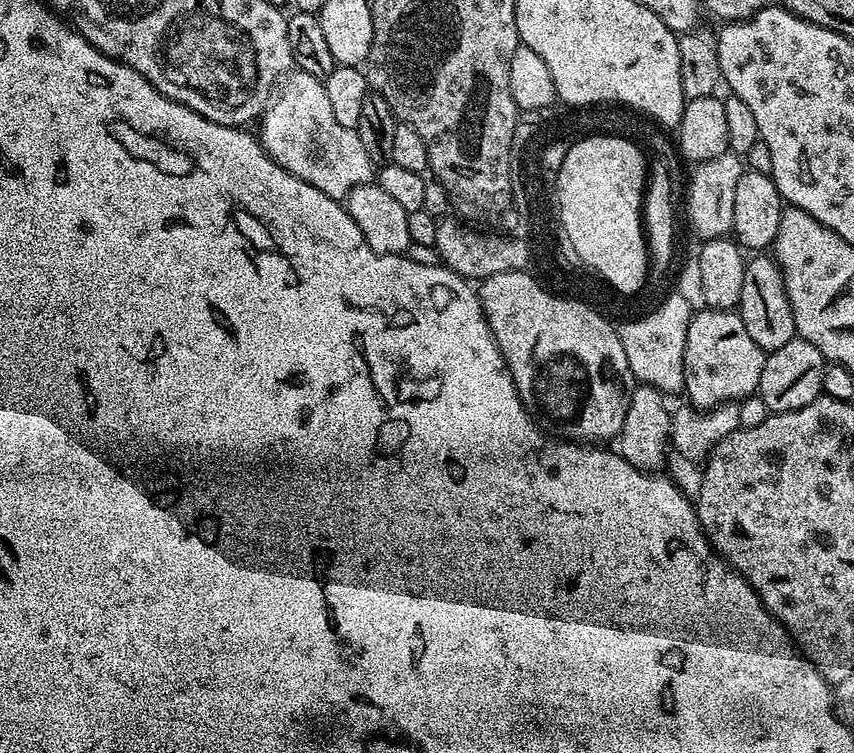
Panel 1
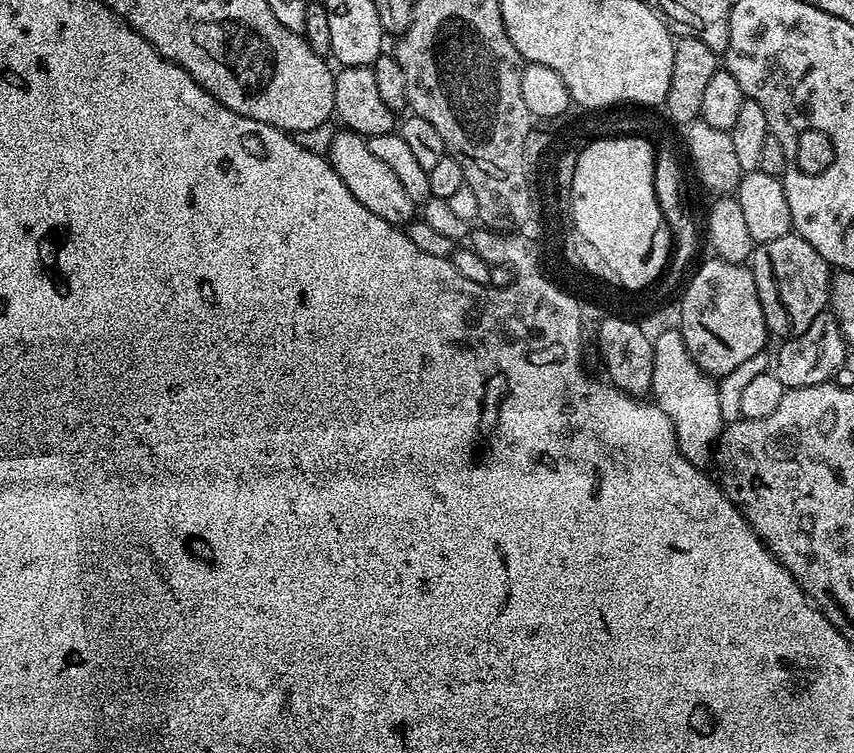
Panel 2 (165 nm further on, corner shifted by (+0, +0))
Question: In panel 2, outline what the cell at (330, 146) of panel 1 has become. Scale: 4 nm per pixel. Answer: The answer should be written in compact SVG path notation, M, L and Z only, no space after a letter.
M340 130L340 133L332 140L332 153L330 153L333 170L346 182L346 186L370 210L370 214L378 214L386 222L397 226L404 226L417 215L418 205L406 194L402 182L390 171L379 158L370 154L370 146L365 137L356 132Z

